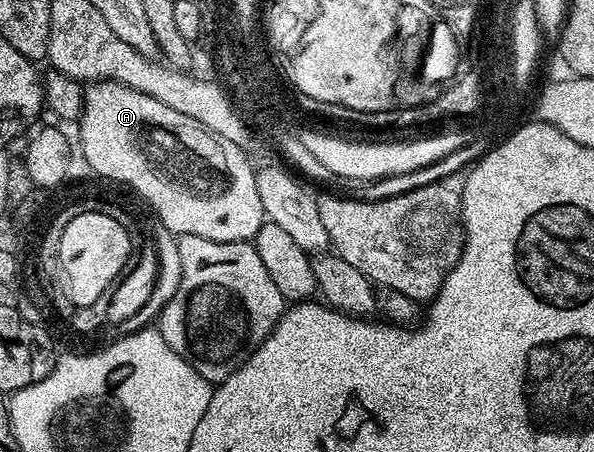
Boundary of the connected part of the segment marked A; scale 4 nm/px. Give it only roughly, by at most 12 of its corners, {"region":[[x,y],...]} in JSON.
{"region":[[118,80],[84,90],[89,160],[180,236],[266,222],[244,148]]}

